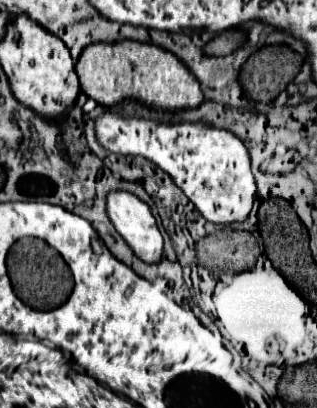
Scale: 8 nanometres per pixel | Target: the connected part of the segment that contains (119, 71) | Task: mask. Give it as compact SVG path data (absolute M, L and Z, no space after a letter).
M122 40L114 44L92 44L84 48L76 62L80 88L102 106L116 106L122 100L138 100L158 112L178 112L198 108L204 102L198 80L170 52L152 44Z

